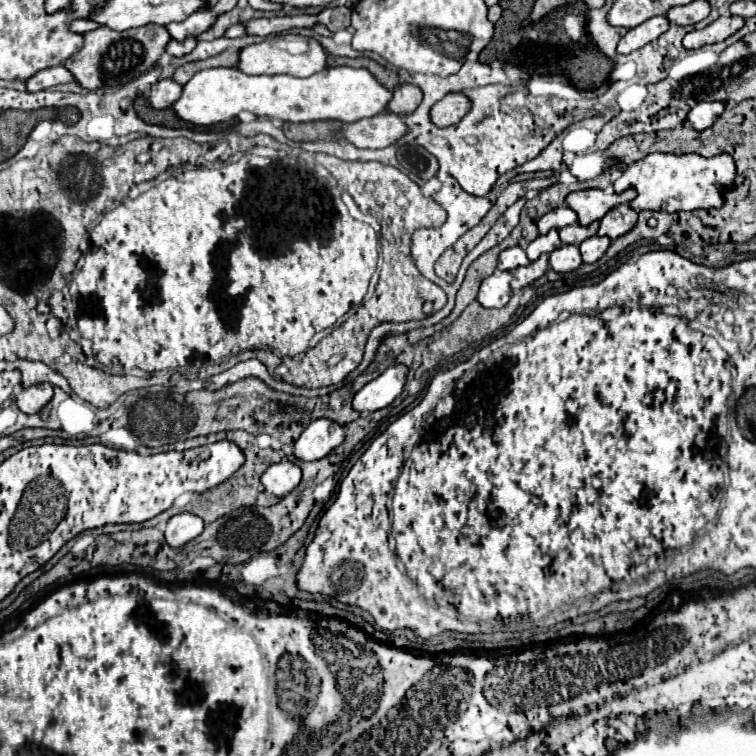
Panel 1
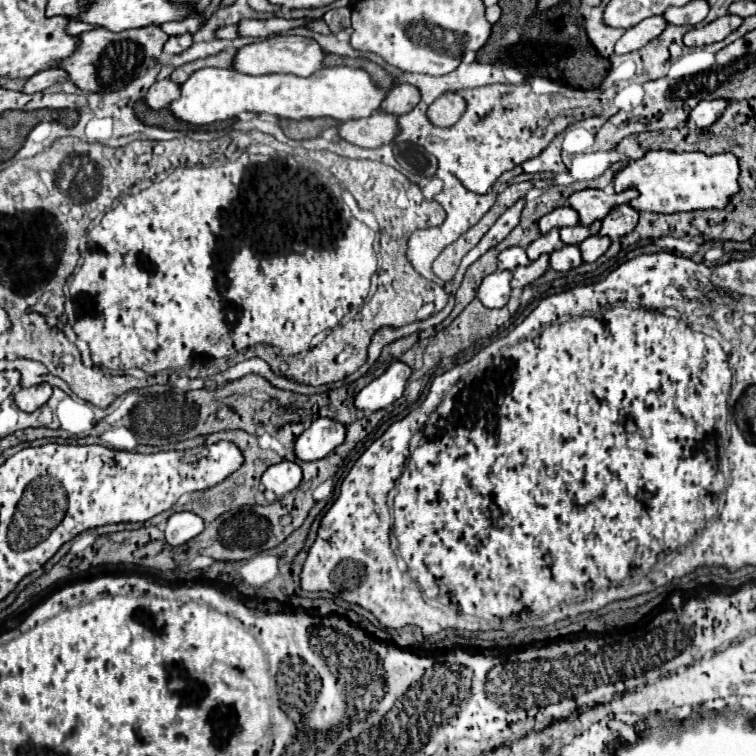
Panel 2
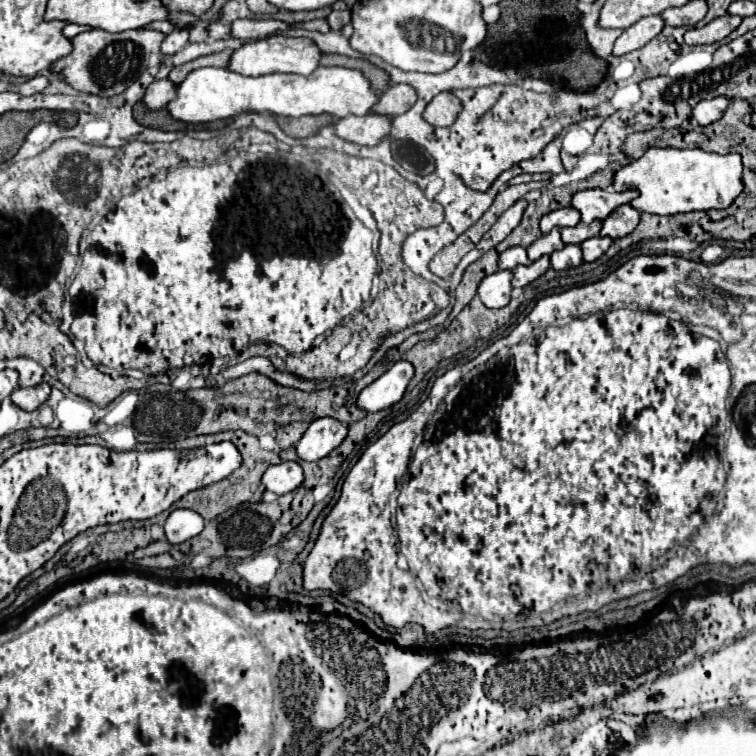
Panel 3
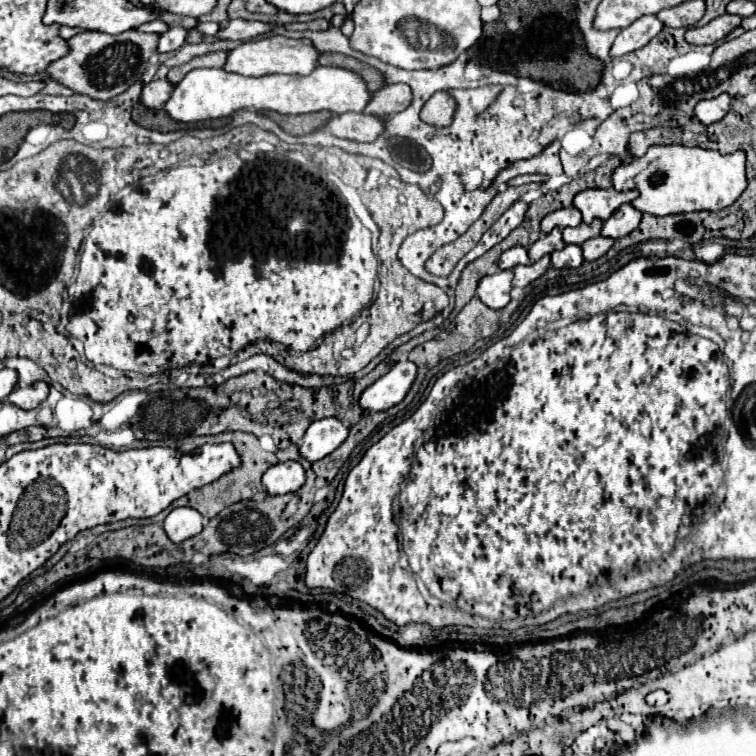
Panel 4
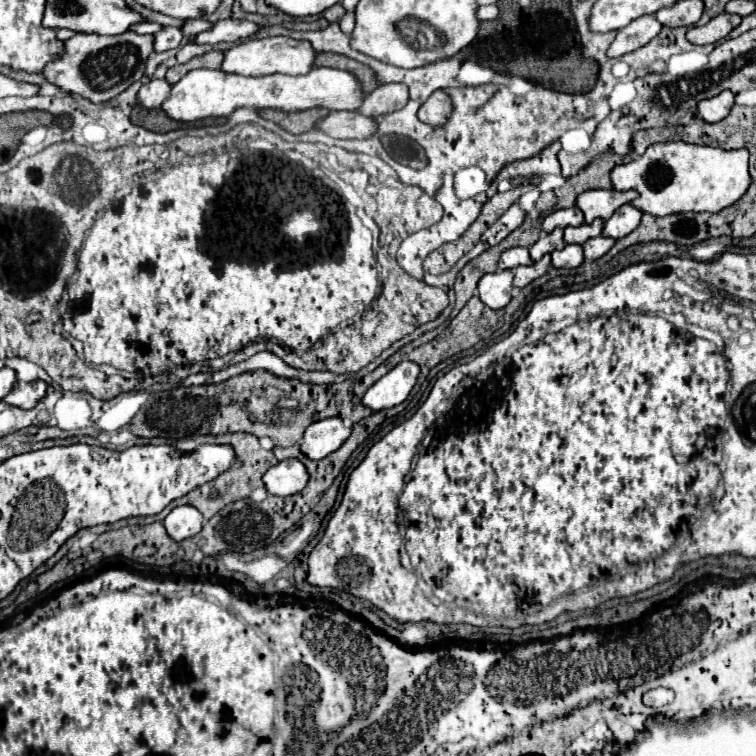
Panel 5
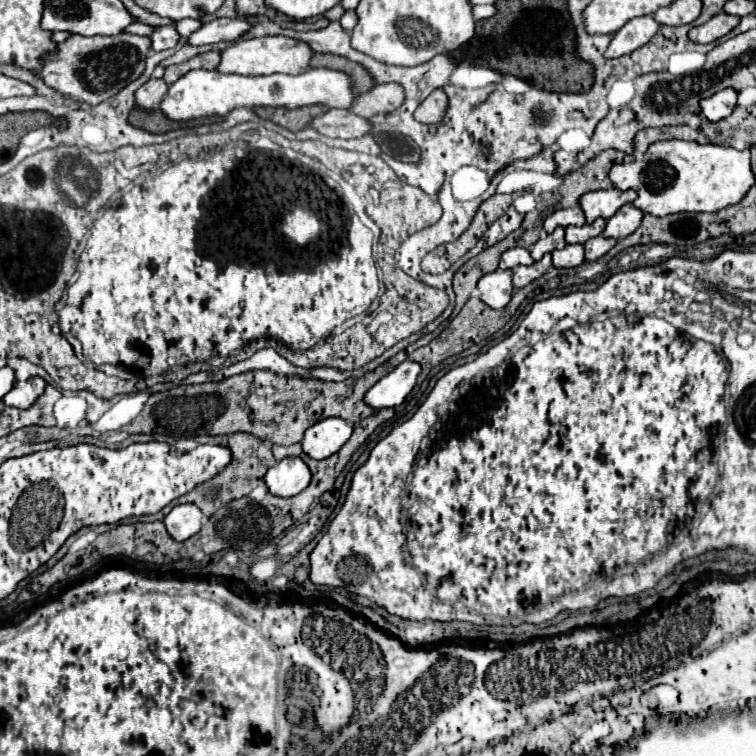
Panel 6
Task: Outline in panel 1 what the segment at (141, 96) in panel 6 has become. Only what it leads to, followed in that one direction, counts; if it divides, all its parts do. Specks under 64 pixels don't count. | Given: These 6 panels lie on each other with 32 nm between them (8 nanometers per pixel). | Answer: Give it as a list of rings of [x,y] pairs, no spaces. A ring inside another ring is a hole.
[[[160,80],[158,84],[152,86],[150,104],[158,110],[170,108],[180,98],[180,92],[182,92],[182,86],[176,84],[174,80]]]

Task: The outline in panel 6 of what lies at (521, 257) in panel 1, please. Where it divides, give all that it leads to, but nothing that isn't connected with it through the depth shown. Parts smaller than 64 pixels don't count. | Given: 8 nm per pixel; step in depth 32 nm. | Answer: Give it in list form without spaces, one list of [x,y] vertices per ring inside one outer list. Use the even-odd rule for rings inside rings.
[[[518,246],[518,248],[510,248],[510,250],[506,250],[506,252],[502,254],[502,258],[500,258],[500,268],[502,268],[502,270],[506,270],[506,268],[514,270],[514,268],[520,266],[520,264],[534,264],[528,248],[520,248],[520,246]]]

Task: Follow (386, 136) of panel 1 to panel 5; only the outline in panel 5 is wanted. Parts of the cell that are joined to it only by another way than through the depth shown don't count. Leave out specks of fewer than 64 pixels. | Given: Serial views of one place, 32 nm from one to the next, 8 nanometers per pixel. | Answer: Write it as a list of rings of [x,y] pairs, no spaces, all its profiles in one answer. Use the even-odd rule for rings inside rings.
[[[330,112],[330,116],[324,118],[318,128],[332,138],[366,140],[376,136],[378,122],[358,112]]]

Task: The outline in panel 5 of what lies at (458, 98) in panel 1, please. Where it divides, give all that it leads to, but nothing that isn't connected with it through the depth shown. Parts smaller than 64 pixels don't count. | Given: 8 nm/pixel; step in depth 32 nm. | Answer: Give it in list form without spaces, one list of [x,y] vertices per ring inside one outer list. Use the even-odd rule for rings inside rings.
[[[436,90],[436,92],[422,104],[422,108],[418,110],[418,118],[420,118],[424,124],[430,124],[430,126],[446,124],[450,114],[452,114],[452,100],[450,100],[450,96],[448,96],[446,92],[442,92],[442,90]]]

